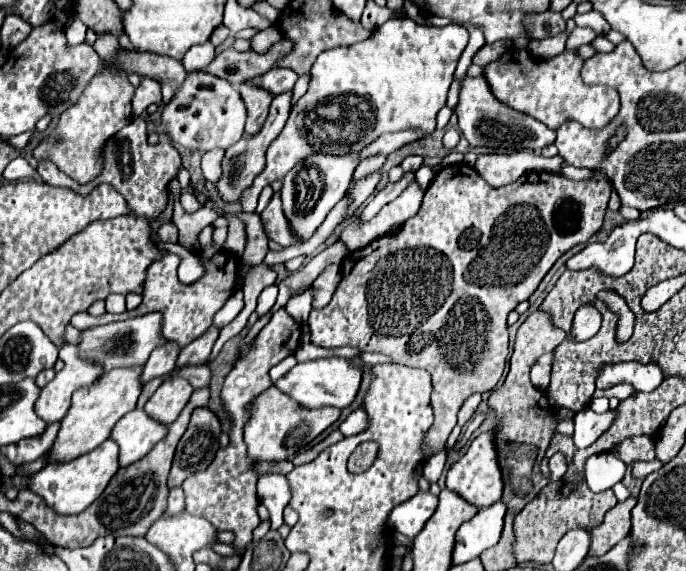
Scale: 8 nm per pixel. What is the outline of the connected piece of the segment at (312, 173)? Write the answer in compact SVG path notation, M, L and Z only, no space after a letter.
M312 154L300 164L296 164L286 176L282 186L282 208L290 222L290 228L298 240L298 244L306 242L316 228L324 222L328 212L336 206L336 202L348 192L354 168L358 166L356 156L330 156L330 154Z

